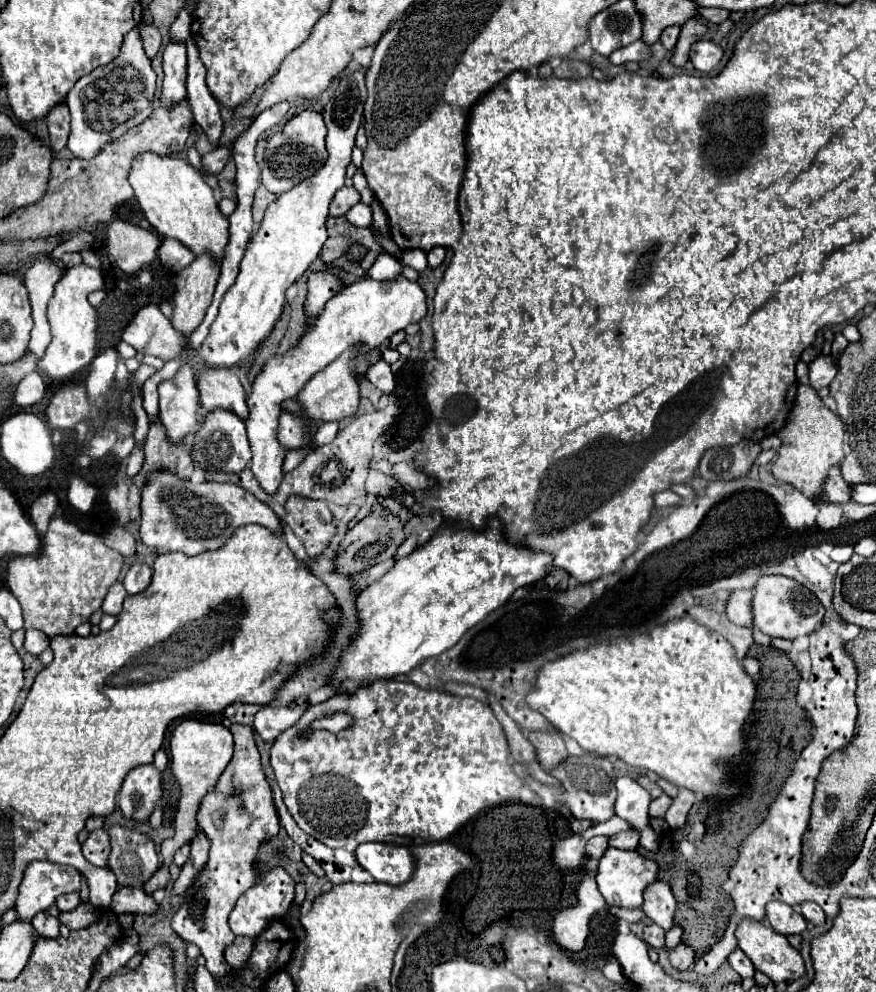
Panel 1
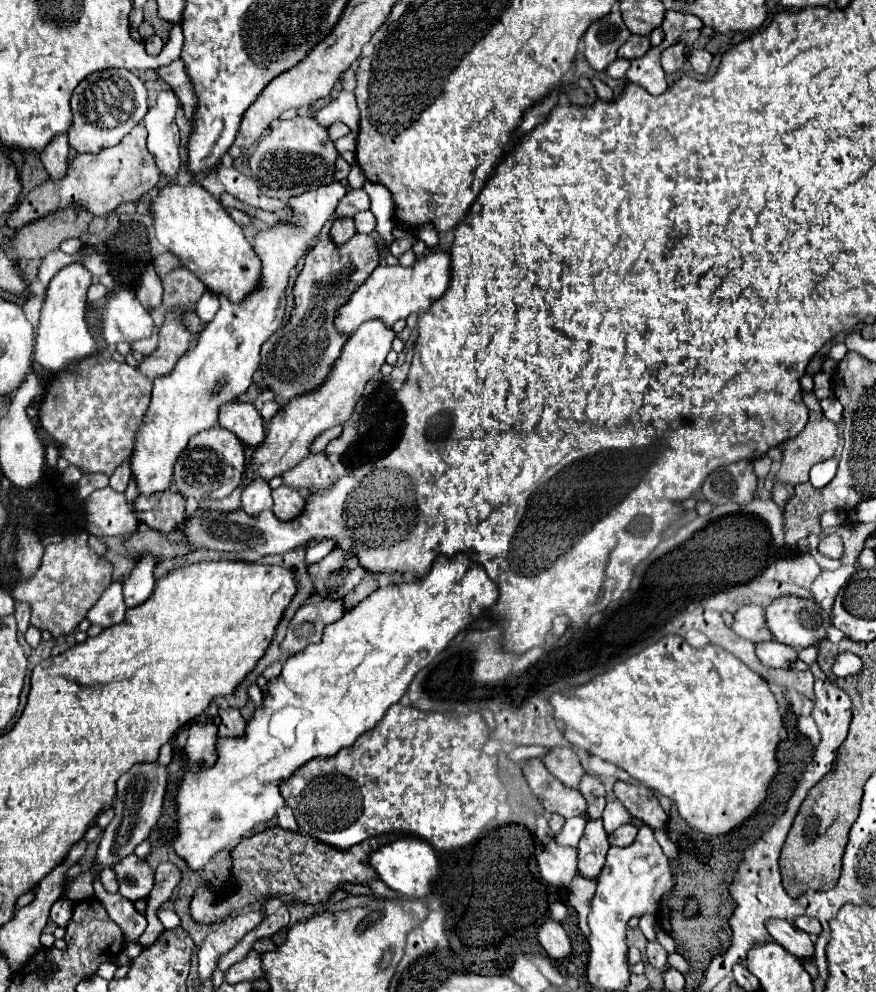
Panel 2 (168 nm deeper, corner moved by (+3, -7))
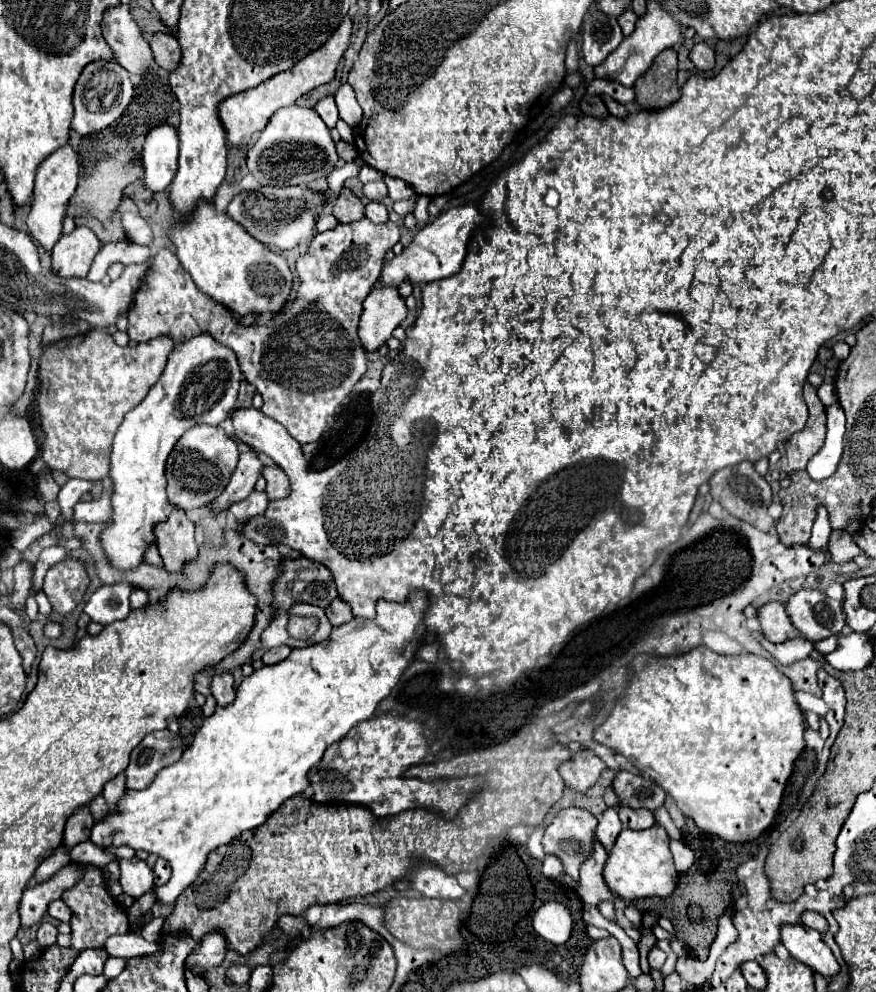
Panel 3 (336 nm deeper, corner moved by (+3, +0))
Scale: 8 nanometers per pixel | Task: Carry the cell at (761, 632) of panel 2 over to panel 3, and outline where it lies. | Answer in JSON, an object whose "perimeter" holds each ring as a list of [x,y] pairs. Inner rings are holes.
{"perimeter":[[[765,603],[757,609],[757,621],[761,625],[761,633],[767,641],[783,643],[787,639],[797,637],[795,627],[791,625],[789,617],[785,615],[783,603]]]}

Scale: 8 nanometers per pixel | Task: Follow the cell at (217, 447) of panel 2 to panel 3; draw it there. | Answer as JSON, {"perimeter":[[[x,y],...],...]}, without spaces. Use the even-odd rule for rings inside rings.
{"perimeter":[[[195,425],[177,441],[167,459],[165,473],[169,503],[177,505],[183,511],[191,511],[213,503],[229,483],[229,477],[233,475],[237,461],[239,461],[237,443],[221,427]]]}

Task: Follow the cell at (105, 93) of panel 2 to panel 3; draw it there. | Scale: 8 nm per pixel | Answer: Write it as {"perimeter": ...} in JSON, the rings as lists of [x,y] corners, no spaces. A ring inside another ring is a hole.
{"perimeter":[[[93,61],[89,63],[81,77],[77,79],[75,93],[73,93],[73,105],[75,115],[71,121],[71,129],[77,131],[81,137],[93,135],[97,131],[103,131],[111,127],[129,107],[129,101],[133,101],[135,85],[129,79],[129,73],[117,65],[117,61]]]}

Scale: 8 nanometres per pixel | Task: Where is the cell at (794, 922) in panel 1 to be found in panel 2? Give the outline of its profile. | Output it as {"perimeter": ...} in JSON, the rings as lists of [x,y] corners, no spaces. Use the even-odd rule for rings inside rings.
{"perimeter":[[[769,920],[767,930],[771,938],[781,944],[789,954],[793,954],[799,960],[813,960],[815,944],[809,938],[809,934],[801,932],[795,924],[785,920]]]}

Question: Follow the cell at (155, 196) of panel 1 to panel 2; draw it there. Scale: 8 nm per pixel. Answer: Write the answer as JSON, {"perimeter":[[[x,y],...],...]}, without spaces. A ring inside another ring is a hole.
{"perimeter":[[[169,184],[153,200],[151,216],[157,240],[173,252],[213,294],[223,294],[231,302],[245,300],[257,290],[261,280],[261,260],[243,234],[243,228],[227,214],[217,198],[199,184]]]}

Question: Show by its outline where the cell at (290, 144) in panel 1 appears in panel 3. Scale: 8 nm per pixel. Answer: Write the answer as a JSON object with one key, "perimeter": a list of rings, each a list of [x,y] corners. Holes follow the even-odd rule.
{"perimeter":[[[283,107],[279,109],[261,131],[255,145],[247,151],[247,167],[251,175],[261,185],[271,187],[291,187],[291,185],[307,185],[315,179],[327,177],[339,157],[335,151],[335,143],[329,135],[329,127],[323,119],[309,107]]]}

